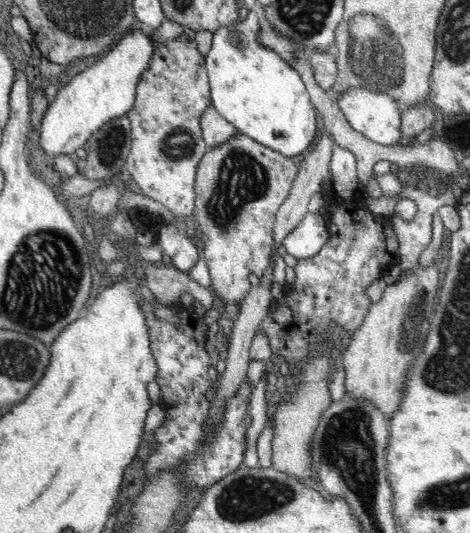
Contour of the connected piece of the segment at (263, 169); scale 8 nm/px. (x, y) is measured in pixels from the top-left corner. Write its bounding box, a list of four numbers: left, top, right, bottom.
[196,134,300,336]

